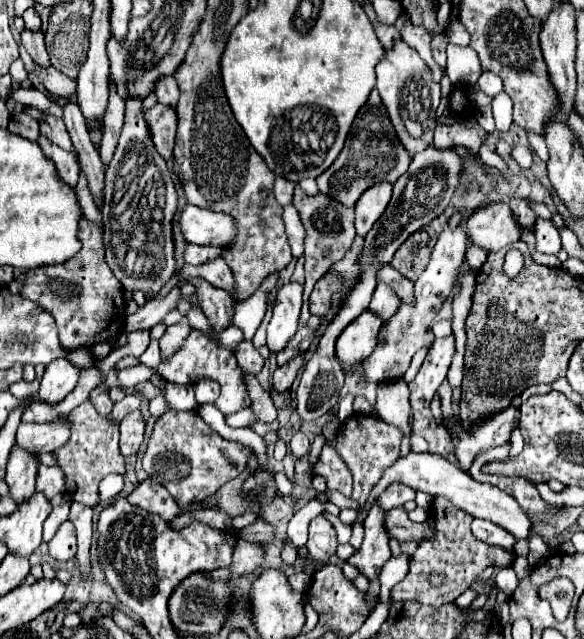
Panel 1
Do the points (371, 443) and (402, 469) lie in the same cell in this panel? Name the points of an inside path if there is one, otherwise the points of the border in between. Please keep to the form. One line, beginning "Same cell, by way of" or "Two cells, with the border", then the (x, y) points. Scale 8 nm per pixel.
Two cells, with the border (360, 510), (366, 506), (374, 485), (382, 478), (384, 471), (389, 469), (398, 457), (401, 457)

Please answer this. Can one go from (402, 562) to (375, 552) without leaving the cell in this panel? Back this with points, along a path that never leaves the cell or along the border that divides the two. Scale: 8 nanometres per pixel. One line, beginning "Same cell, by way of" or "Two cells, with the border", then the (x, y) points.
Two cells, with the border (379, 600), (380, 582), (378, 579), (378, 575), (380, 574), (382, 567), (388, 562), (388, 559), (390, 559), (391, 556)

